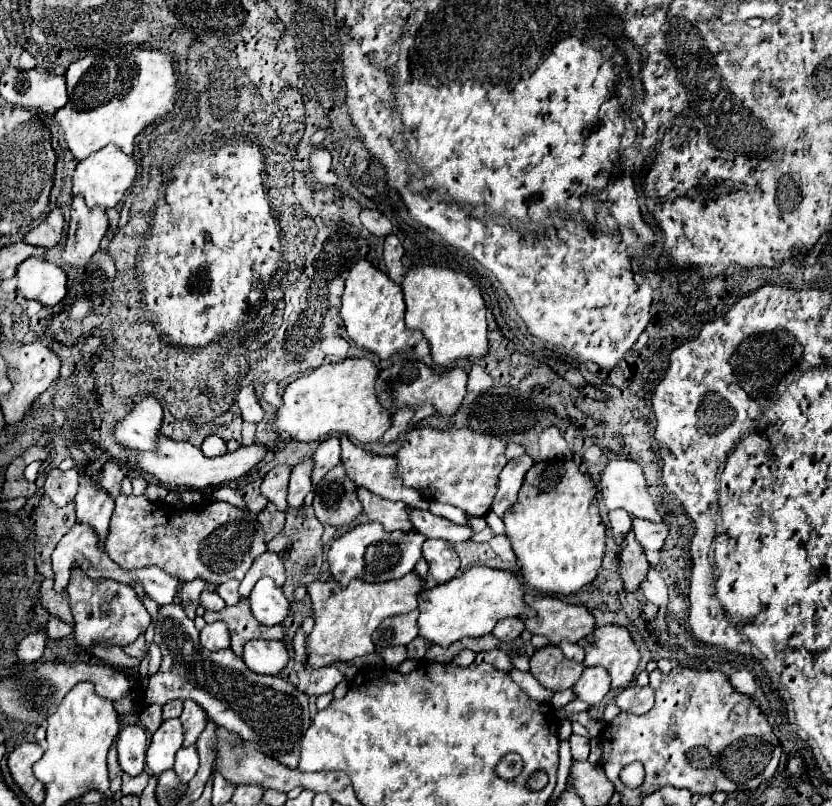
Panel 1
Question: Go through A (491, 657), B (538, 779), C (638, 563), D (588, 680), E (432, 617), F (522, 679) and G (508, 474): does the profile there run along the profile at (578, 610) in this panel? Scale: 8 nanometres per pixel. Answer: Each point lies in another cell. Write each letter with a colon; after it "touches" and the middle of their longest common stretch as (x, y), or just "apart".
A: apart
B: apart
C: apart
D: apart
E: touches (533, 615)
F: apart
G: apart

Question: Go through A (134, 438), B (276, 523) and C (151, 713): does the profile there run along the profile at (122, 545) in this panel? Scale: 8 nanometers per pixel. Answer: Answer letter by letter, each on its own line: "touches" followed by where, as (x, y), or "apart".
A: apart
B: touches (262, 527)
C: apart

